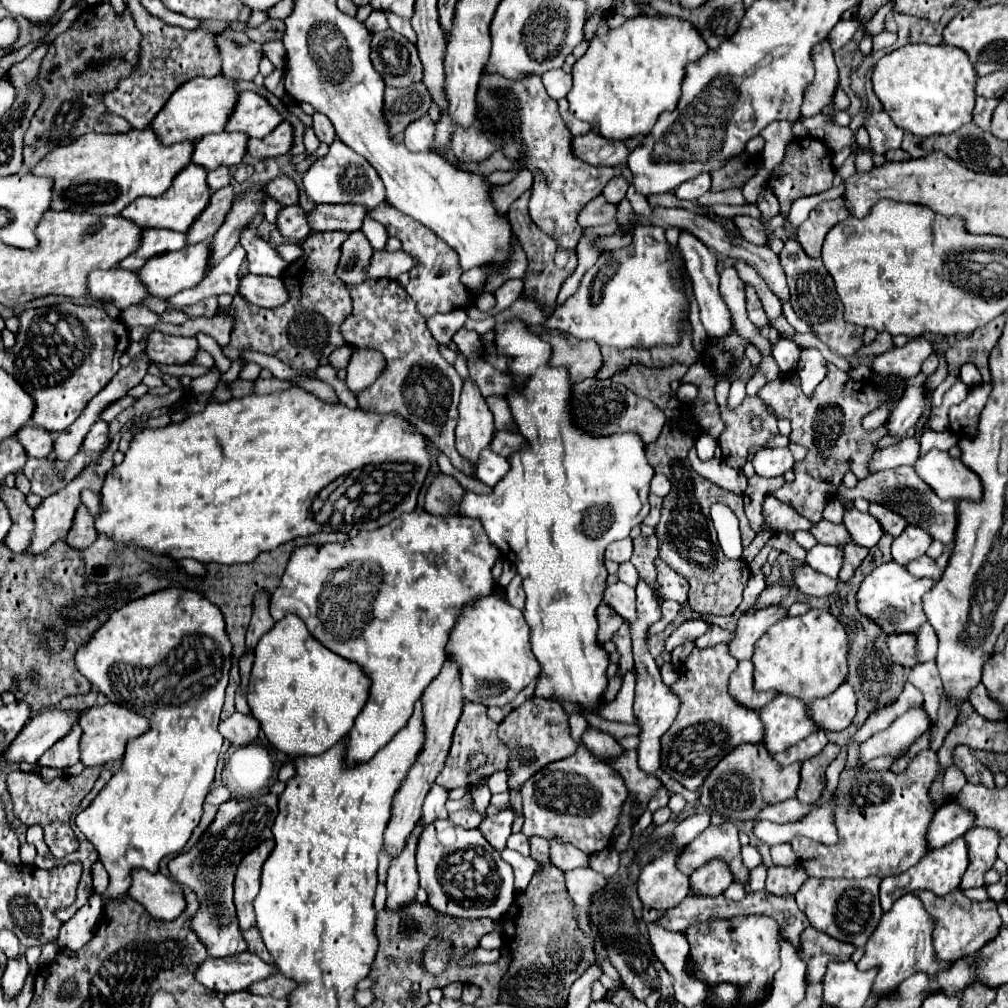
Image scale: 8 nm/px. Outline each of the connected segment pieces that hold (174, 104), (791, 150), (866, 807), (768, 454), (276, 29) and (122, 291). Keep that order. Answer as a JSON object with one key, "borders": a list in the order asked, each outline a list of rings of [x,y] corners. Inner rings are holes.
{"borders":[[[[194,77],[192,81],[176,89],[176,93],[172,93],[164,109],[154,117],[152,127],[164,145],[180,143],[186,139],[198,141],[208,133],[224,131],[224,125],[228,123],[228,113],[232,113],[232,109],[236,107],[236,97],[236,81],[232,81],[230,77]]],[[[808,135],[802,139],[794,139],[786,147],[786,157],[780,165],[774,167],[768,183],[774,187],[774,195],[780,201],[780,215],[786,219],[794,199],[806,195],[818,195],[822,191],[832,189],[832,179],[834,179],[834,167],[830,163],[830,149],[824,145],[824,141]]],[[[932,749],[920,751],[904,773],[876,771],[868,773],[858,769],[856,773],[842,771],[836,805],[838,843],[832,847],[818,845],[812,839],[796,837],[790,841],[800,855],[800,865],[806,867],[810,877],[846,877],[864,879],[870,875],[890,877],[916,865],[928,853],[928,825],[936,809],[928,797],[928,787],[940,773],[938,755]]],[[[762,447],[754,453],[752,465],[760,477],[778,477],[792,469],[792,453],[788,447]]],[[[266,19],[260,27],[248,27],[246,23],[230,23],[230,29],[244,29],[244,33],[256,43],[266,43],[270,39],[282,39],[284,21],[282,19]]],[[[114,267],[108,271],[92,271],[88,277],[88,297],[98,303],[106,299],[114,303],[118,309],[126,309],[130,305],[144,303],[148,299],[148,291],[136,281],[136,271],[126,271],[122,267]]]]}

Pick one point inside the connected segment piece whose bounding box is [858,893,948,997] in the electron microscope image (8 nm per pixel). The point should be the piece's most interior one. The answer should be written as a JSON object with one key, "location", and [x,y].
{"location":[899,947]}

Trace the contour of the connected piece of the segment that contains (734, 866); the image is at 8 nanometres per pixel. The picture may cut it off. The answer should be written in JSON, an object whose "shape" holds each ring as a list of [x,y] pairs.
{"shape":[[[726,821],[724,825],[708,827],[706,831],[702,831],[680,855],[678,869],[690,875],[712,857],[720,857],[730,865],[736,883],[748,883],[750,871],[742,865],[738,829],[732,821]]]}

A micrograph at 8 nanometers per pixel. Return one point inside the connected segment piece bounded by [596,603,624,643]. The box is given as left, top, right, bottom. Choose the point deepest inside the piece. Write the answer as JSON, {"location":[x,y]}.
{"location":[609,620]}

